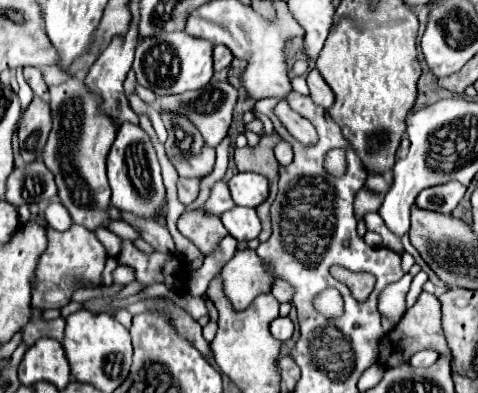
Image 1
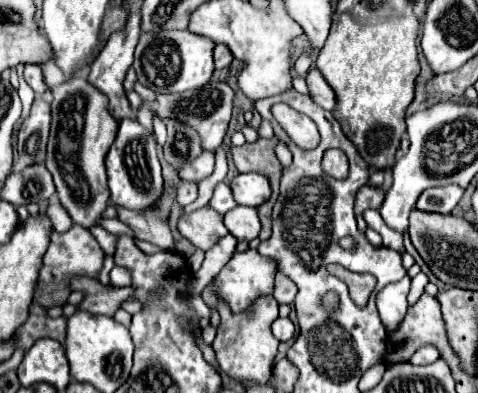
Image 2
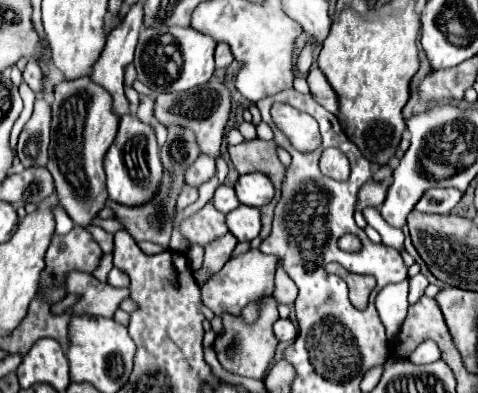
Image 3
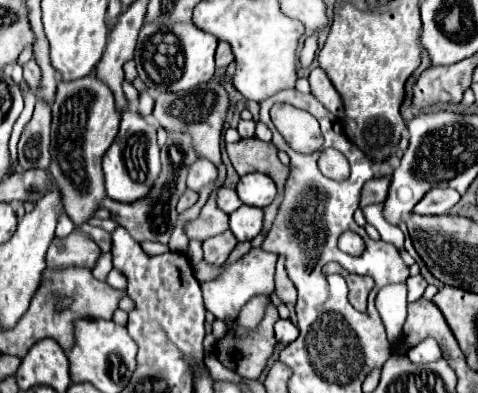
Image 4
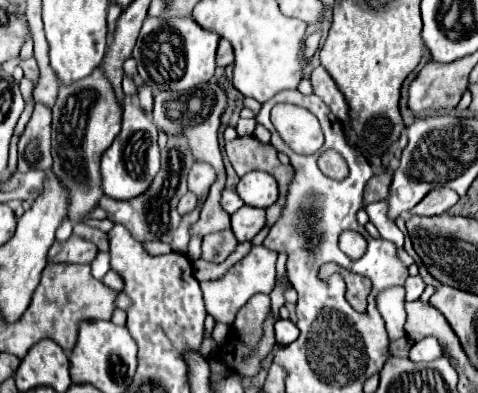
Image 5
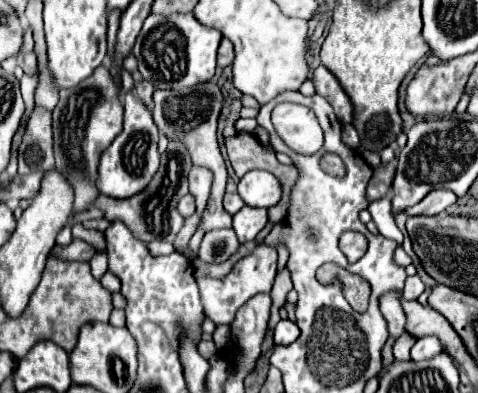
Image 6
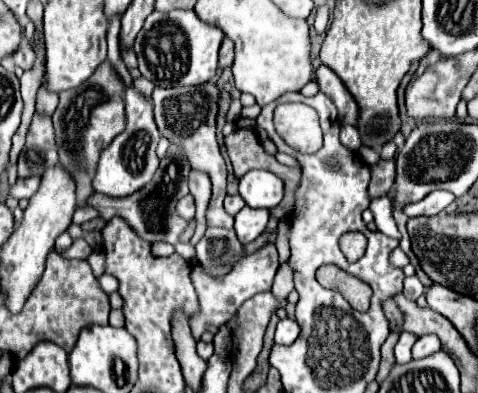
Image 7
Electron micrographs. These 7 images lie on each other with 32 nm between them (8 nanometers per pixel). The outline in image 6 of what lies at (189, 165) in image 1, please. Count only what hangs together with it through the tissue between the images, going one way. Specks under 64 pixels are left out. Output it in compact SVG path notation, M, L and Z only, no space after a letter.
M194 166L194 168L190 170L188 182L190 182L190 192L192 192L192 196L196 198L196 212L202 214L204 208L206 208L206 200L208 200L208 196L210 196L212 172L210 172L208 168Z

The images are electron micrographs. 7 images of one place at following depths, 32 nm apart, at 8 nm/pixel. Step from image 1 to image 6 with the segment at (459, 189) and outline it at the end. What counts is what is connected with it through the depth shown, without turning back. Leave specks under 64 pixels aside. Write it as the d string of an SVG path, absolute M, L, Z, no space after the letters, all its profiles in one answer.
M444 188L432 190L424 200L420 200L420 204L408 208L408 214L410 216L418 216L418 214L436 216L436 214L444 212L448 206L452 206L456 200L458 200L458 196L452 190L444 190Z

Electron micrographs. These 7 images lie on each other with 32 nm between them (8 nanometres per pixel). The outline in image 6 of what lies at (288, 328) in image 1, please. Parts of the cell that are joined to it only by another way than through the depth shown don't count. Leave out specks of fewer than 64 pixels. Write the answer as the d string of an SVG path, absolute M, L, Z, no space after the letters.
M280 320L274 328L274 342L276 344L292 344L298 338L298 326L292 320Z

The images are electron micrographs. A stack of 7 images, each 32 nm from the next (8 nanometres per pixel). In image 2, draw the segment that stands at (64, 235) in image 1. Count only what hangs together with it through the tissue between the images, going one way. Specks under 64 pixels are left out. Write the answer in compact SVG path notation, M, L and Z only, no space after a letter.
M76 224L64 234L52 230L50 246L48 246L48 250L46 250L46 254L42 258L42 268L40 268L38 282L36 282L34 302L44 306L44 308L64 306L68 296L70 296L70 280L72 280L72 276L98 278L98 272L102 270L104 256L106 256L104 250L100 248L100 244L96 242L96 238L92 236L90 230L86 230L82 226L76 226Z

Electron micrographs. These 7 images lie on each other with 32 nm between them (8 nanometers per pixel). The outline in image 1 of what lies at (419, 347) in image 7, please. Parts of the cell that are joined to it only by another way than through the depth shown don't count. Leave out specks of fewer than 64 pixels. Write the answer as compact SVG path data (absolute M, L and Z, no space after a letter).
M422 350L422 352L418 352L418 354L412 356L410 364L412 364L414 368L428 368L428 366L432 366L436 360L438 360L438 354L436 354L436 352L432 352L432 350Z

